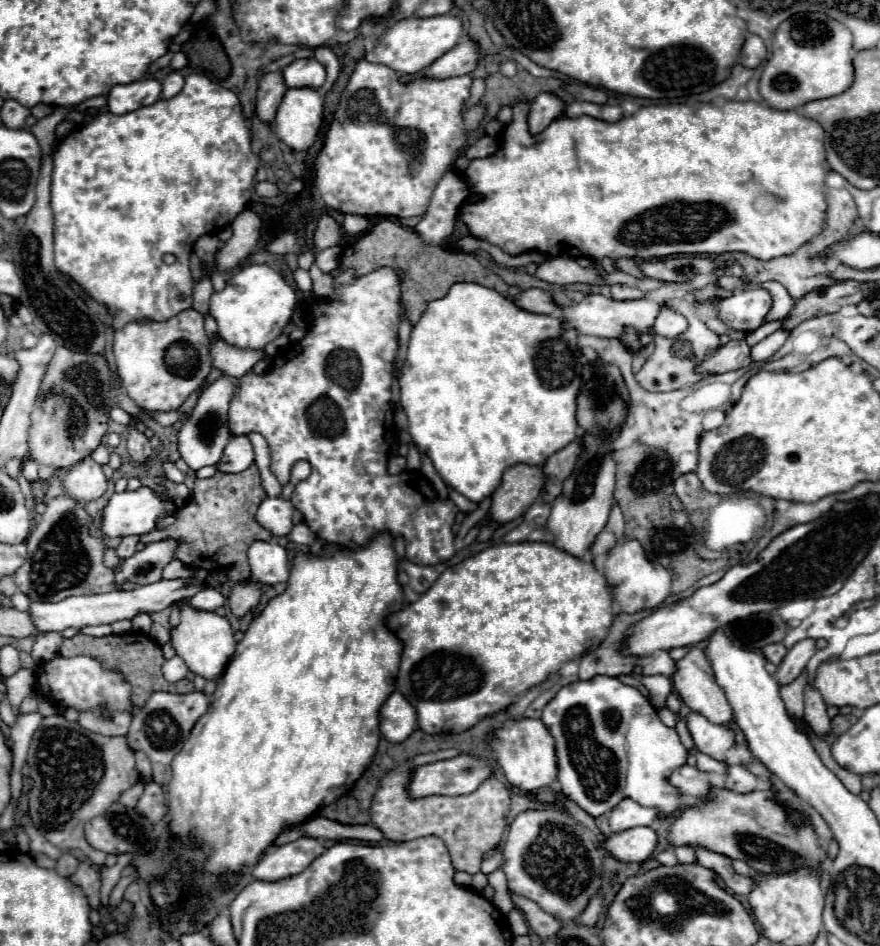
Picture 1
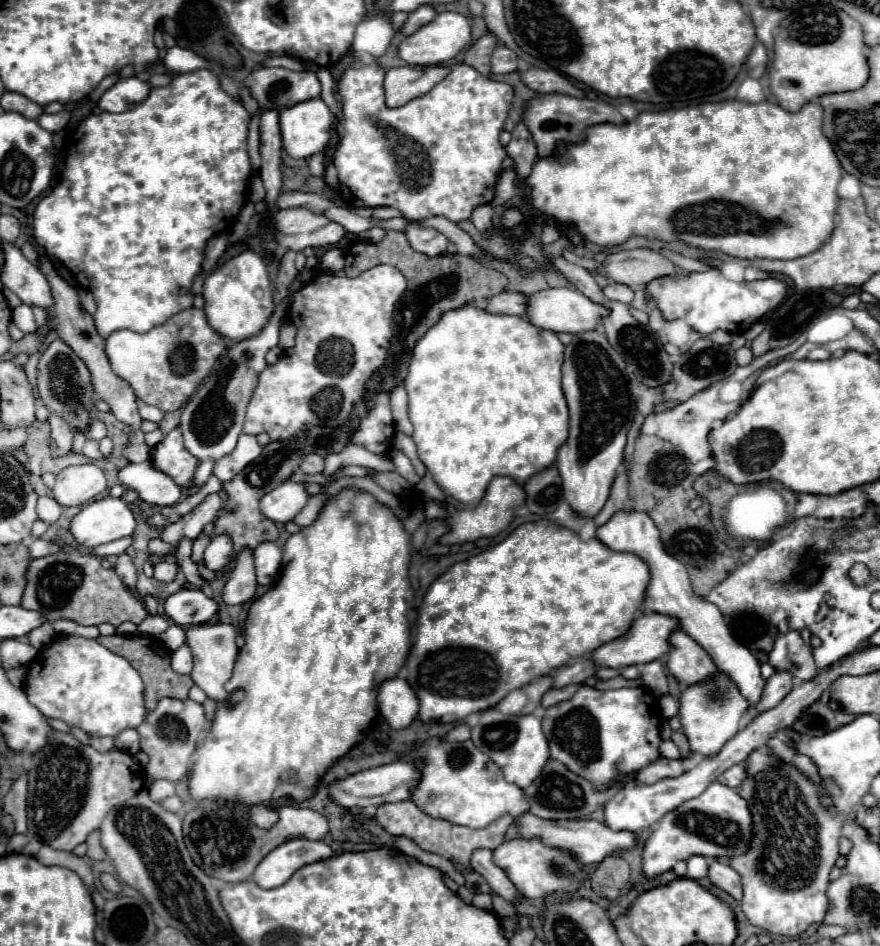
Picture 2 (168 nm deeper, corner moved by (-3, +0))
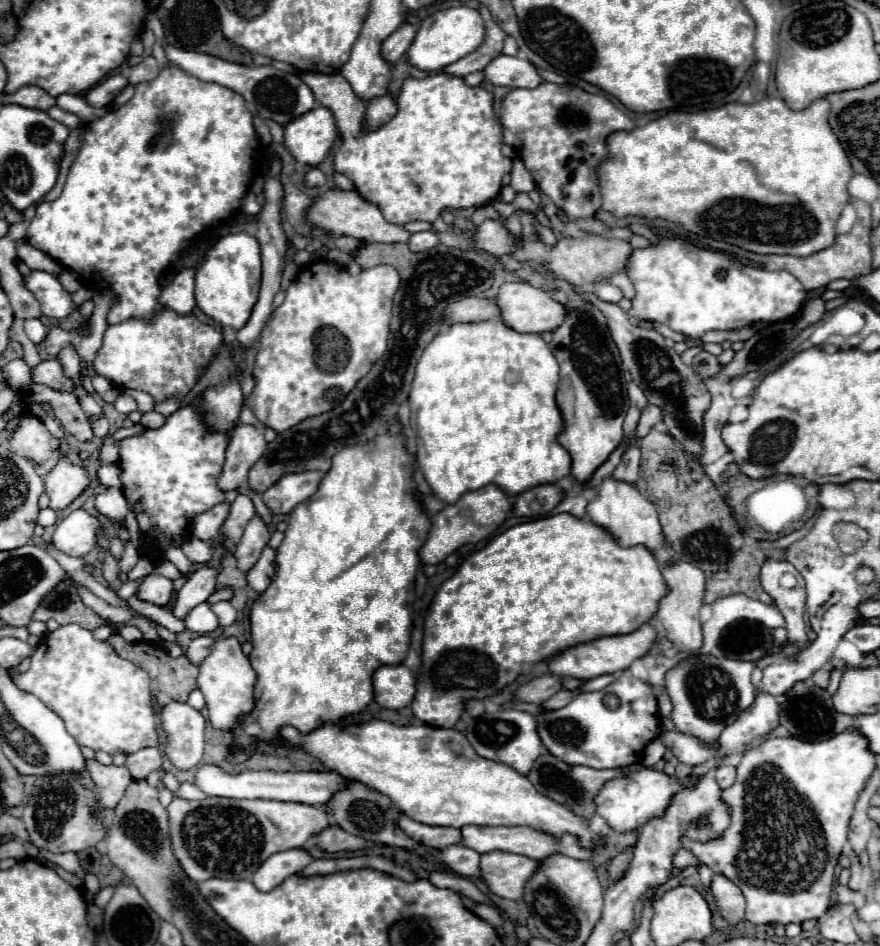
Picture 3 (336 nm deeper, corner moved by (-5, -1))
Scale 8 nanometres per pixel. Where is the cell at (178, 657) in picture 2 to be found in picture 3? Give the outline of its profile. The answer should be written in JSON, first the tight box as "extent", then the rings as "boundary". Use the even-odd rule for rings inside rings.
{"extent":[186,637,214,665],"boundary":[[[198,637],[198,639],[194,639],[192,643],[190,643],[190,647],[186,649],[186,657],[194,663],[194,665],[200,665],[206,657],[208,657],[208,653],[210,653],[210,647],[214,645],[214,639],[212,637]]]}

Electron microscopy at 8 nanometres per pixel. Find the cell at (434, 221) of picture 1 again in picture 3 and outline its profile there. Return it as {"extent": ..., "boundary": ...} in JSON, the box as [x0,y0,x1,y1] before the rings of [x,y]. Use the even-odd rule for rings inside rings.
{"extent":[408,231,438,251],"boundary":[[[422,231],[422,233],[414,233],[408,241],[408,247],[412,251],[426,251],[432,249],[438,243],[438,237],[432,231]]]}

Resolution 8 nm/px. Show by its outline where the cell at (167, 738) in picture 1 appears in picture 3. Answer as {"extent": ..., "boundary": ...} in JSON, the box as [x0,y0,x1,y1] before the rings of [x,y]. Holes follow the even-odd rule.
{"extent":[162,701,206,769],"boundary":[[[172,701],[162,709],[162,729],[166,733],[164,753],[178,769],[200,763],[204,753],[206,719],[188,703]]]}

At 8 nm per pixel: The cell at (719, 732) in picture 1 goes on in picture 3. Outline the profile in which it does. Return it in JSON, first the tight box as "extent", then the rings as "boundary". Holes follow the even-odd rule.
{"extent":[664,657,756,745],"boundary":[[[688,657],[666,671],[664,687],[672,701],[670,719],[680,733],[690,733],[710,745],[718,739],[722,729],[738,719],[738,711],[750,707],[756,699],[756,689],[750,683],[754,663],[728,657]]]}

